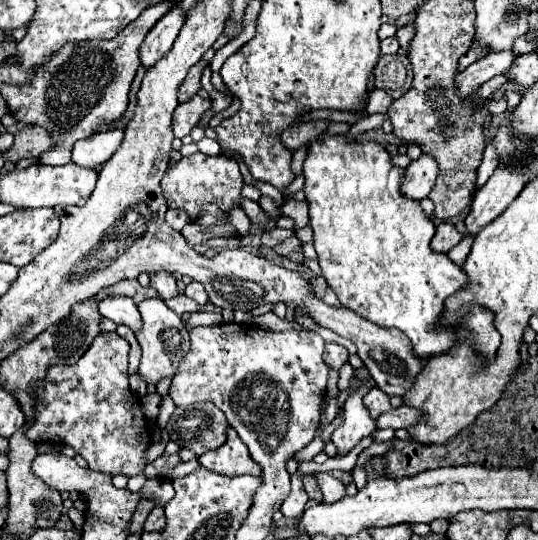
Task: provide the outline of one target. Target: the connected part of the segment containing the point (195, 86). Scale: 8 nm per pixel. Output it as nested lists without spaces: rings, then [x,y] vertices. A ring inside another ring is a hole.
[[[198,61],[198,65],[194,65],[190,71],[188,71],[188,77],[184,79],[184,83],[180,85],[178,89],[178,101],[184,103],[188,101],[192,95],[196,95],[196,91],[200,89],[200,77],[202,77],[202,71],[210,65],[210,61]]]

